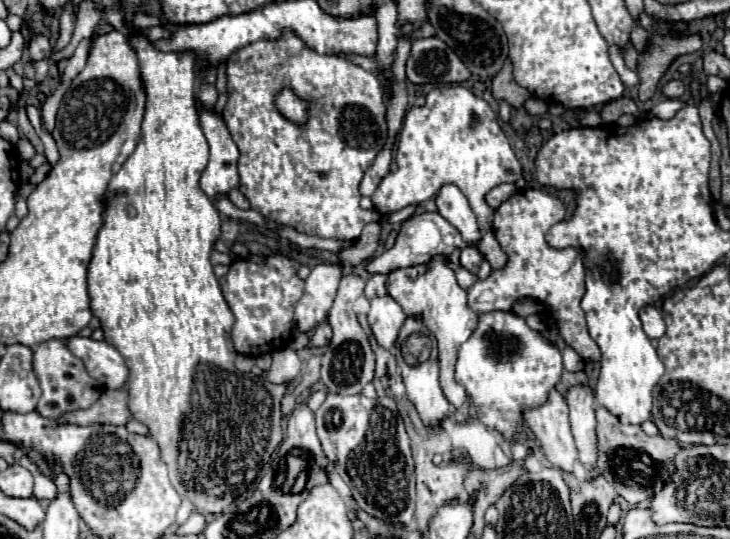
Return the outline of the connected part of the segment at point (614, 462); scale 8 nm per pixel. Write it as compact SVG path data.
M596 409L596 435L598 435L598 463L596 471L632 505L646 503L652 499L666 483L670 483L674 471L674 457L680 451L676 439L670 437L650 437L640 425L622 425L608 409Z

